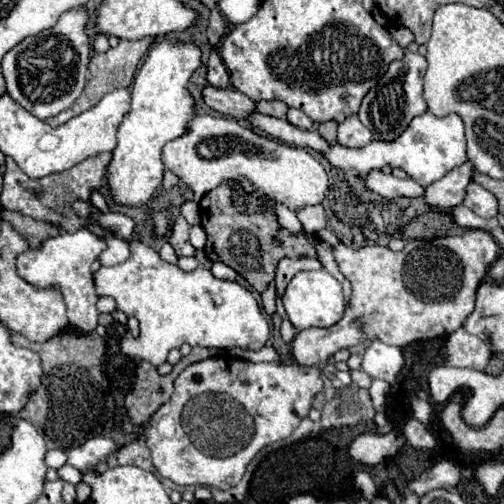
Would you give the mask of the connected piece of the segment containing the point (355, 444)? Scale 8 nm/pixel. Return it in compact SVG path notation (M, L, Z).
M390 431L386 435L358 435L350 445L350 459L356 463L376 465L388 457L392 457L404 445L404 437L398 431Z

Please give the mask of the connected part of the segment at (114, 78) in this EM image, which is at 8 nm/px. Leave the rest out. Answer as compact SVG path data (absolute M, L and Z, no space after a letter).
M144 37L144 39L138 39L138 41L124 41L124 39L122 39L122 41L118 43L118 47L110 47L106 53L94 55L94 57L90 59L92 77L88 79L88 83L86 83L82 95L76 99L74 107L62 111L62 113L56 115L56 117L50 117L46 123L48 123L50 127L58 127L58 125L66 123L68 119L80 115L82 111L88 111L90 107L94 107L106 93L114 91L116 87L130 87L130 83L132 83L132 79L134 79L134 71L136 71L136 67L138 67L138 61L140 61L140 57L148 51L150 43L152 43L150 37Z

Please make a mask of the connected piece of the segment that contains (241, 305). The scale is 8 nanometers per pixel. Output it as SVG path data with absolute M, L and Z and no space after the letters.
M130 241L130 251L132 255L128 261L112 267L100 267L94 273L96 293L100 297L114 297L120 311L140 321L139 337L123 336L120 340L124 355L158 367L166 361L168 349L180 347L184 341L192 347L240 347L250 351L258 351L266 345L270 327L252 291L236 281L216 279L206 267L182 271L180 267L162 261L152 247L146 247L140 241Z

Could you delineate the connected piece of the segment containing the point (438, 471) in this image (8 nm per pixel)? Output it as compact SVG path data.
M438 461L420 479L412 481L408 485L408 491L416 493L416 495L424 495L432 489L454 489L454 487L458 487L460 479L462 479L460 467L456 467L452 461Z

